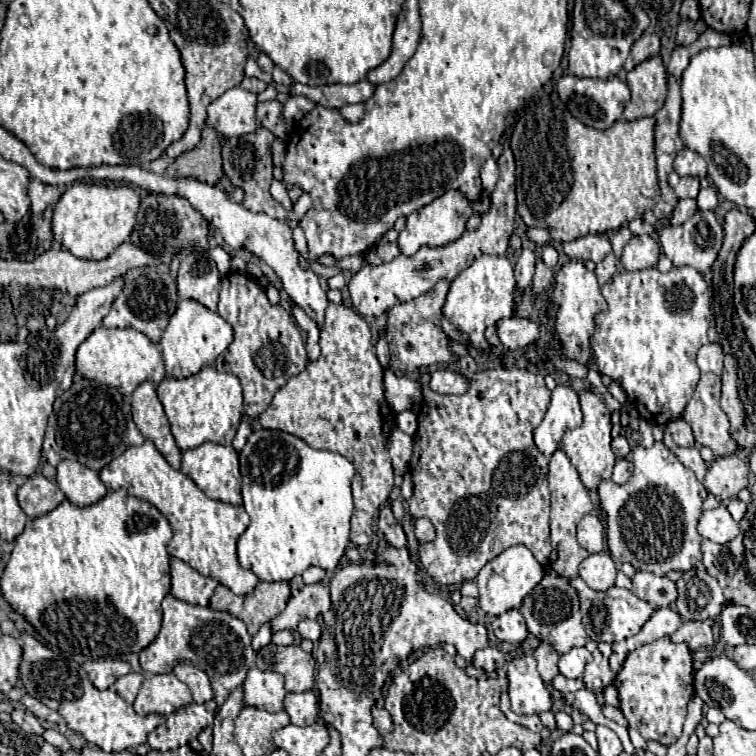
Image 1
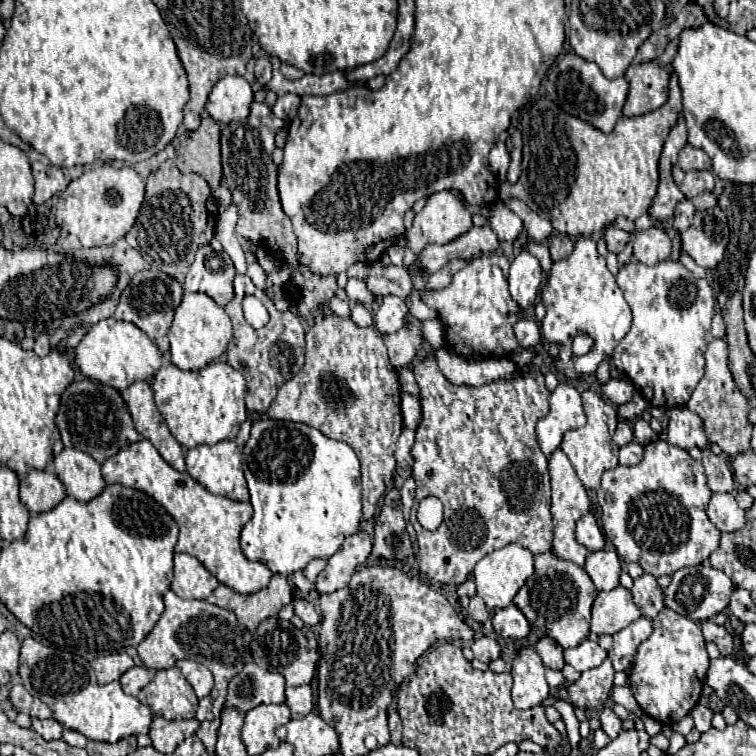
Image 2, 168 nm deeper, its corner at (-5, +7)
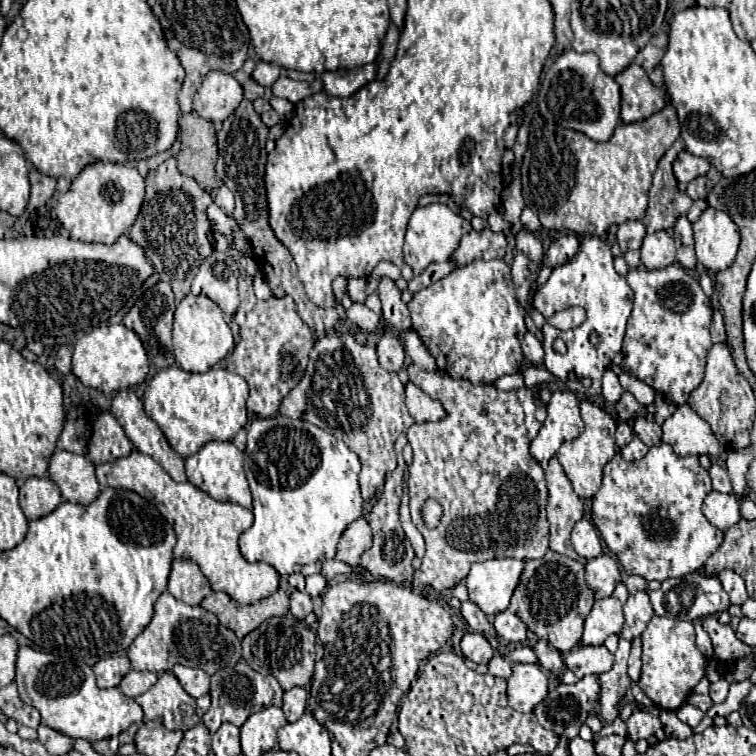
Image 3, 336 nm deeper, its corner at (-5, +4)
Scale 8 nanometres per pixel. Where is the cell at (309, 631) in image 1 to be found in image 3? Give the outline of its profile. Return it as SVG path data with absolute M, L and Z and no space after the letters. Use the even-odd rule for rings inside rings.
M293 591L291 595L289 595L289 599L291 599L291 613L297 617L297 619L305 619L311 611L313 611L313 603L311 603L311 597L307 595L307 593L301 593L301 591Z

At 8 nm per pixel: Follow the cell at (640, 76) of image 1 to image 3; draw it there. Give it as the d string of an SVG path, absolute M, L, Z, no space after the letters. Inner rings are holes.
M631 63L625 71L615 75L615 81L621 87L623 123L643 121L665 107L663 91L649 81L647 73L639 65Z

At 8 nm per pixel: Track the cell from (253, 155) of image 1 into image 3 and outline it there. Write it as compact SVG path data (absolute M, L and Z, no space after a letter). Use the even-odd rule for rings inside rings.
M243 99L241 105L233 111L233 115L229 115L223 121L221 131L217 133L219 139L219 157L217 157L217 165L215 171L217 175L223 179L223 183L233 191L235 195L235 221L241 227L241 231L251 239L253 245L253 255L255 255L255 263L259 265L259 269L263 271L273 295L281 297L281 295L291 295L297 303L297 311L301 315L301 319L313 329L319 331L325 327L325 309L315 307L309 297L305 295L305 289L297 277L297 265L291 257L291 253L287 251L287 247L273 235L267 219L269 219L269 211L267 211L267 195L265 195L265 161L267 161L267 151L265 151L265 141L267 141L267 133L269 129L261 123L259 115L253 111L253 103L249 99Z

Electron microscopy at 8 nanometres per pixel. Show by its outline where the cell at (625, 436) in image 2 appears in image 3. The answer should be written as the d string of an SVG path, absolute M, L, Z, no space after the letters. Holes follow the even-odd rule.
M619 423L617 425L617 433L615 433L617 447L625 447L631 439L633 439L633 429L627 423Z

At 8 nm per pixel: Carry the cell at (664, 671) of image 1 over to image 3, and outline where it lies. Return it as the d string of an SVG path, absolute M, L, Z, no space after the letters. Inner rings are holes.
M653 617L647 625L647 629L641 635L643 639L643 669L639 685L651 697L659 707L675 711L683 703L687 703L687 697L691 689L701 681L705 675L703 663L705 657L695 645L695 627L689 621L675 621L667 617Z

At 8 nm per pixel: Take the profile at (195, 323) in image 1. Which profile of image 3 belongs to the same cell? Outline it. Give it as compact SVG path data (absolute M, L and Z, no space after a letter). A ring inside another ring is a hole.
M185 295L177 305L173 321L173 351L181 369L191 373L205 373L219 363L233 349L233 333L225 313L205 295Z

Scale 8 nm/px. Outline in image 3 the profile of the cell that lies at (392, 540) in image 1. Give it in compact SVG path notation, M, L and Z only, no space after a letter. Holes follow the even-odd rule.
M403 457L399 459L397 469L393 471L393 475L385 481L385 489L381 493L381 497L375 501L373 509L371 509L371 519L369 525L373 529L373 543L371 547L361 555L361 567L365 567L375 579L387 579L393 581L397 585L405 585L409 587L413 583L413 549L411 543L407 541L401 523L399 523L399 499L401 499L401 479L403 479Z

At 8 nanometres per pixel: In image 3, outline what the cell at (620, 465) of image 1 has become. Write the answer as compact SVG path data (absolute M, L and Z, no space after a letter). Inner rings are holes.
M635 435L635 437L631 439L631 443L621 449L621 453L623 453L623 457L625 457L627 461L639 461L639 459L645 457L647 449L649 449L649 447Z

